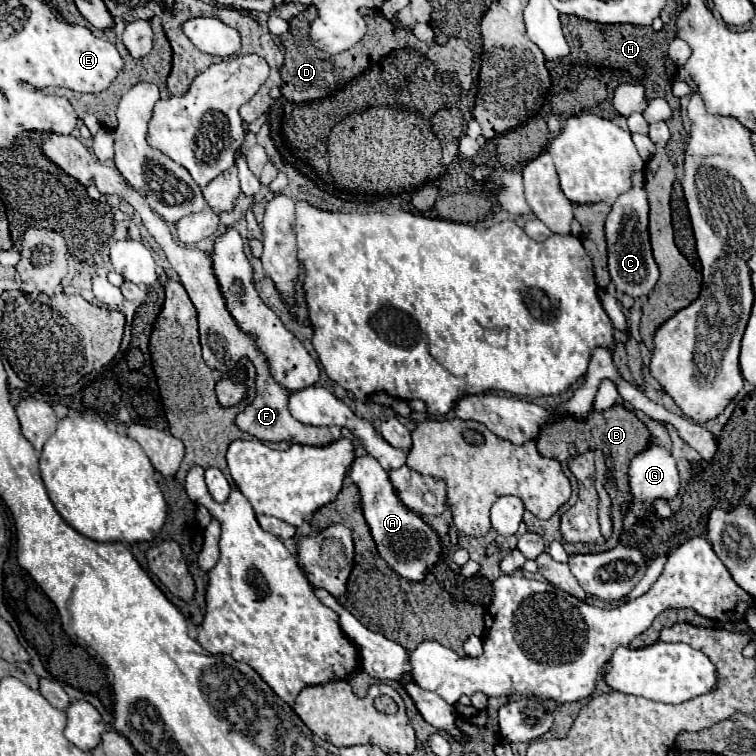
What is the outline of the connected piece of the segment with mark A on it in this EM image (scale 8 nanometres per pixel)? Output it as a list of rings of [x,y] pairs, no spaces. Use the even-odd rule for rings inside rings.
[[[367,454],[367,456],[355,458],[349,474],[351,474],[351,480],[359,488],[363,516],[375,540],[379,558],[385,560],[385,564],[393,572],[397,572],[401,578],[411,582],[423,582],[427,572],[431,572],[431,568],[443,558],[441,538],[437,530],[429,522],[425,522],[417,512],[411,512],[399,500],[387,470],[383,470],[381,464],[373,456]]]

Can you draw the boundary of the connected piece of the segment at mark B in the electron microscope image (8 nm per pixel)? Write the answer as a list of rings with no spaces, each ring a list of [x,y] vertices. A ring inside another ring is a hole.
[[[615,404],[611,406],[609,410],[603,410],[603,412],[597,412],[597,410],[591,410],[585,418],[575,418],[575,416],[569,416],[569,414],[555,414],[545,426],[543,426],[543,432],[539,436],[539,452],[543,456],[551,456],[551,458],[557,458],[559,462],[567,462],[569,458],[577,456],[577,454],[583,454],[587,450],[599,450],[603,452],[605,456],[605,464],[607,464],[607,482],[605,482],[605,490],[611,498],[611,522],[613,522],[613,534],[605,540],[605,544],[585,544],[585,542],[567,542],[563,540],[561,536],[561,530],[559,530],[559,516],[561,512],[557,512],[555,516],[551,516],[549,520],[539,520],[535,516],[531,516],[531,512],[525,512],[523,520],[527,524],[527,530],[529,532],[535,532],[539,534],[545,544],[549,546],[553,540],[559,540],[567,554],[587,554],[587,552],[605,552],[605,550],[611,550],[619,544],[619,534],[621,534],[621,528],[623,528],[623,512],[621,512],[621,504],[629,500],[629,488],[627,488],[627,468],[629,468],[629,462],[633,460],[633,456],[637,456],[639,452],[647,450],[651,446],[651,434],[647,430],[647,426],[637,418],[637,414],[633,410],[627,410],[625,406],[621,404]]]

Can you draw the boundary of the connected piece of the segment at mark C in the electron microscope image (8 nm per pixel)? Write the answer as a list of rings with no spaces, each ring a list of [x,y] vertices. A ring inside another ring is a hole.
[[[643,170],[631,172],[631,188],[615,200],[605,222],[605,232],[607,232],[607,252],[609,252],[609,274],[617,290],[633,298],[649,294],[659,280],[659,268],[653,258],[651,238],[649,238],[649,200],[647,200]]]

